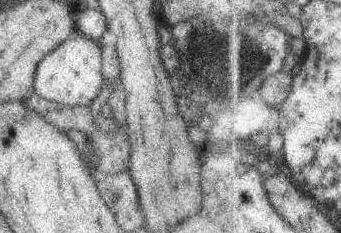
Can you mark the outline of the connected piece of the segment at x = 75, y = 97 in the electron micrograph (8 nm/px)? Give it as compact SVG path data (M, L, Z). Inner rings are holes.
M76 32L38 62L34 72L33 90L37 96L49 102L71 108L88 106L95 97L99 97L102 78L100 43Z

